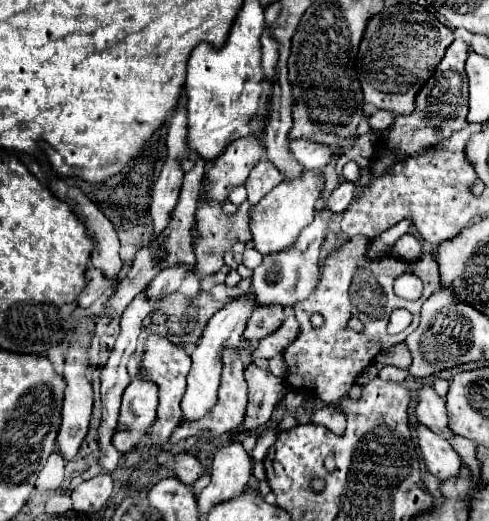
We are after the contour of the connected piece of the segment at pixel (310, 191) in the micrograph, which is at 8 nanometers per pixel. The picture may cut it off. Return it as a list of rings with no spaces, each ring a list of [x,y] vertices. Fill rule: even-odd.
[[[303,168],[303,174],[297,180],[275,186],[269,192],[269,196],[265,196],[259,204],[251,208],[251,232],[255,250],[267,256],[271,252],[281,252],[283,248],[289,248],[297,240],[301,228],[313,222],[317,210],[315,206],[323,190],[325,190],[325,176],[307,168]]]

